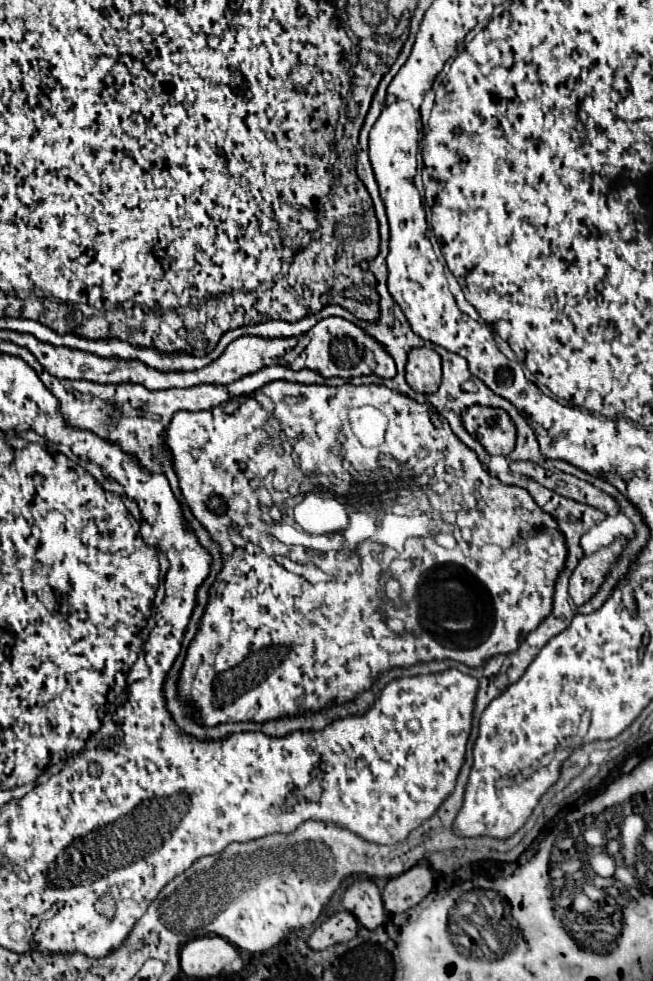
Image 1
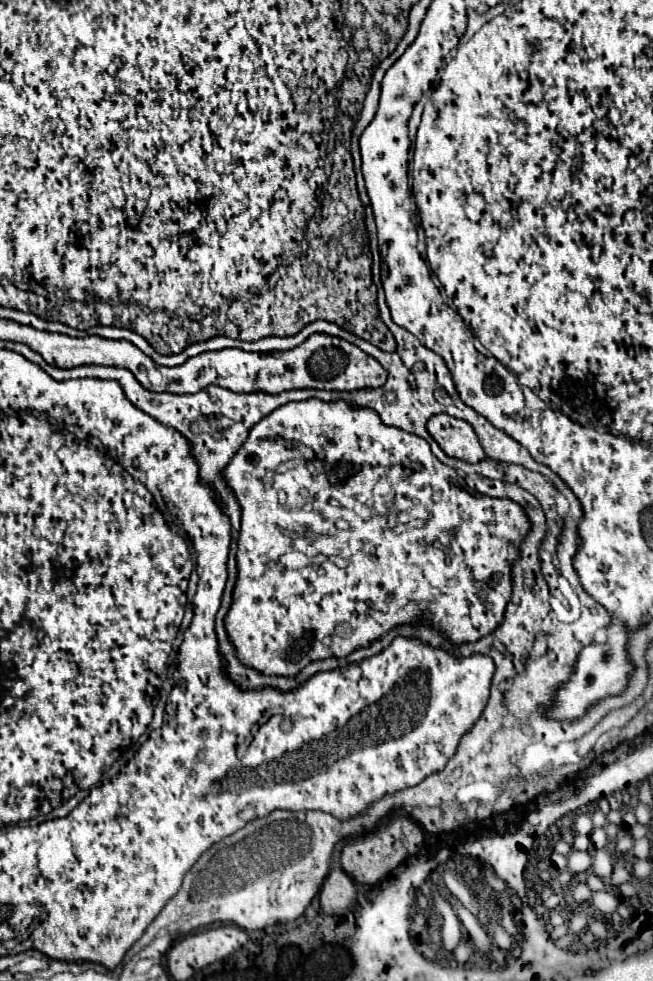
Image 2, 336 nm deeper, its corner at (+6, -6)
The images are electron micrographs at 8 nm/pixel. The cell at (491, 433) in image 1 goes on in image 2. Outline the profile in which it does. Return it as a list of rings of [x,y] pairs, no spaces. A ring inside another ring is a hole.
[[[446,413],[434,415],[428,421],[428,433],[450,457],[462,459],[466,463],[480,463],[486,457],[472,425],[464,419],[450,417]]]

